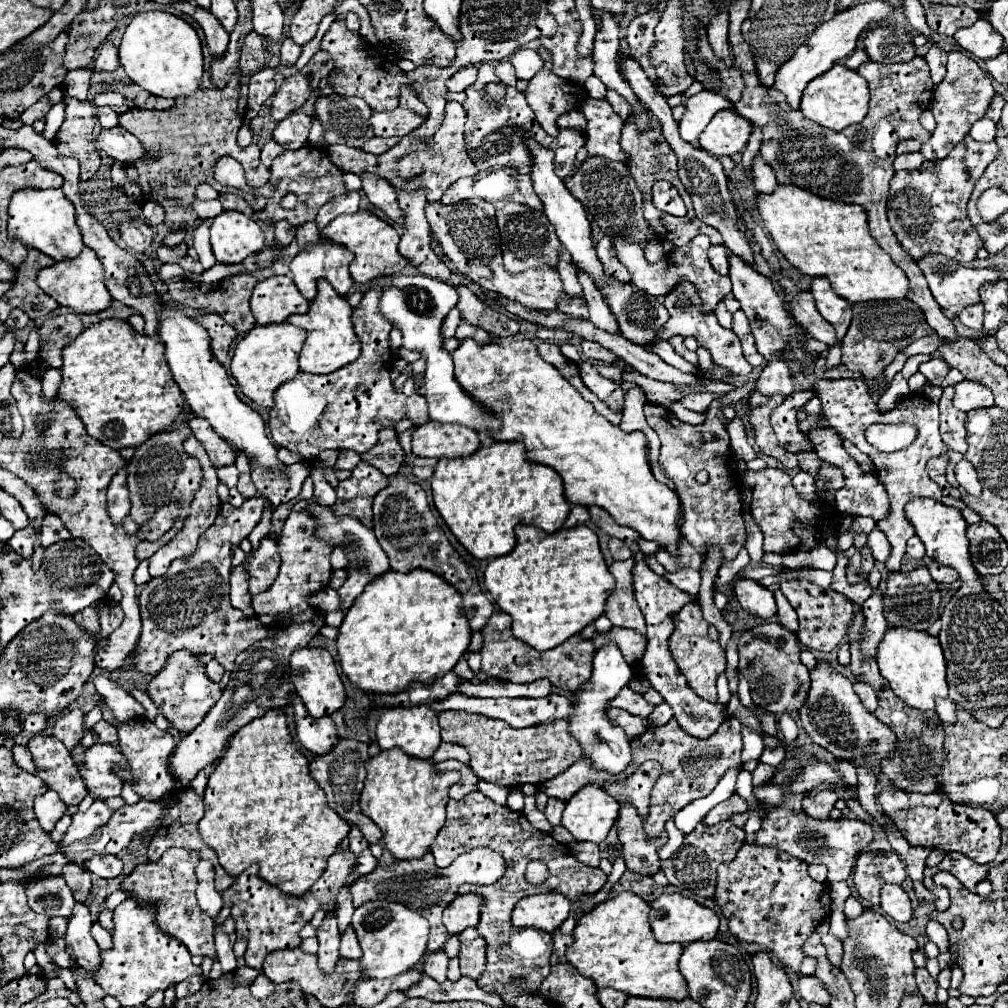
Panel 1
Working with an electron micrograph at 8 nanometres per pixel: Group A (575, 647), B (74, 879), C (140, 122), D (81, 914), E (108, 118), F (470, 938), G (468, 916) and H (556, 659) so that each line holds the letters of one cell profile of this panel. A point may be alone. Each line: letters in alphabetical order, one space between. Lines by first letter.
A H
B
C
D
E
F
G

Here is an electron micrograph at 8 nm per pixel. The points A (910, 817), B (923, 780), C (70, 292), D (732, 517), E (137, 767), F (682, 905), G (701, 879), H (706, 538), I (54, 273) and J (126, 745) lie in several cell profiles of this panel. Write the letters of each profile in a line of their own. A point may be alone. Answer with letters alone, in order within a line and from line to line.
A
B
C I
D H
E J
F
G

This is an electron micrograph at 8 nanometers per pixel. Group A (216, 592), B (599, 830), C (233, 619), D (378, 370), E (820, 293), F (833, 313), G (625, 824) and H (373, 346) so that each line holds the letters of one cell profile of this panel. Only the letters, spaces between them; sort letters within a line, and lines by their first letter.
A C
B
D H
E F
G

